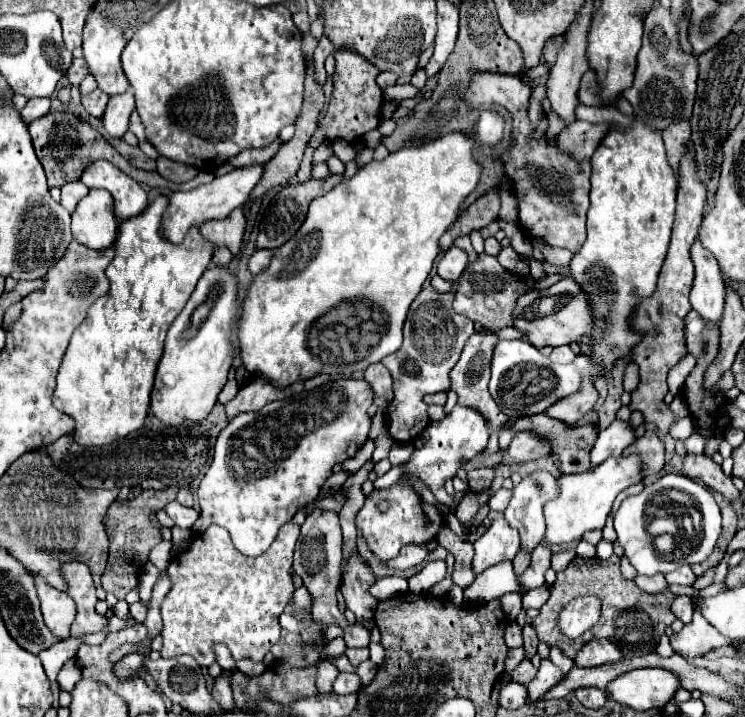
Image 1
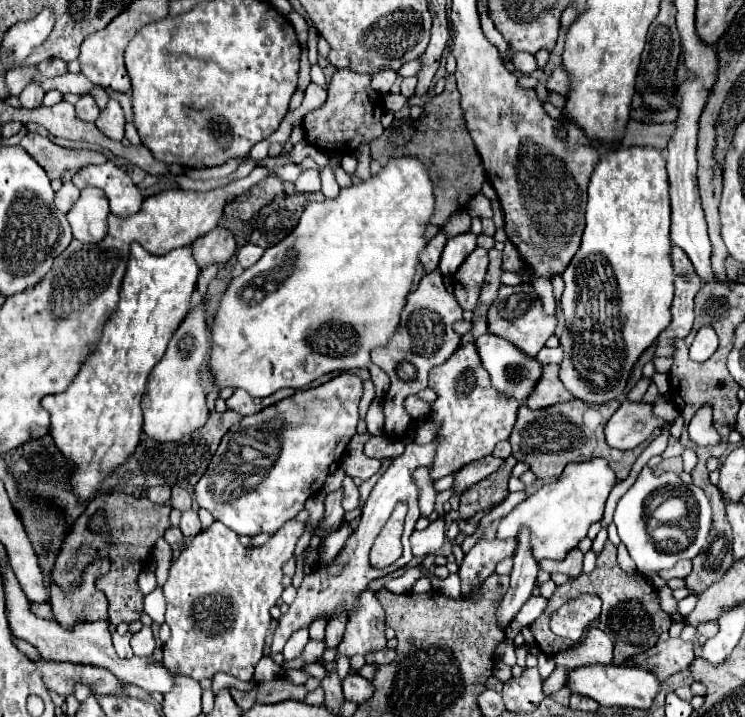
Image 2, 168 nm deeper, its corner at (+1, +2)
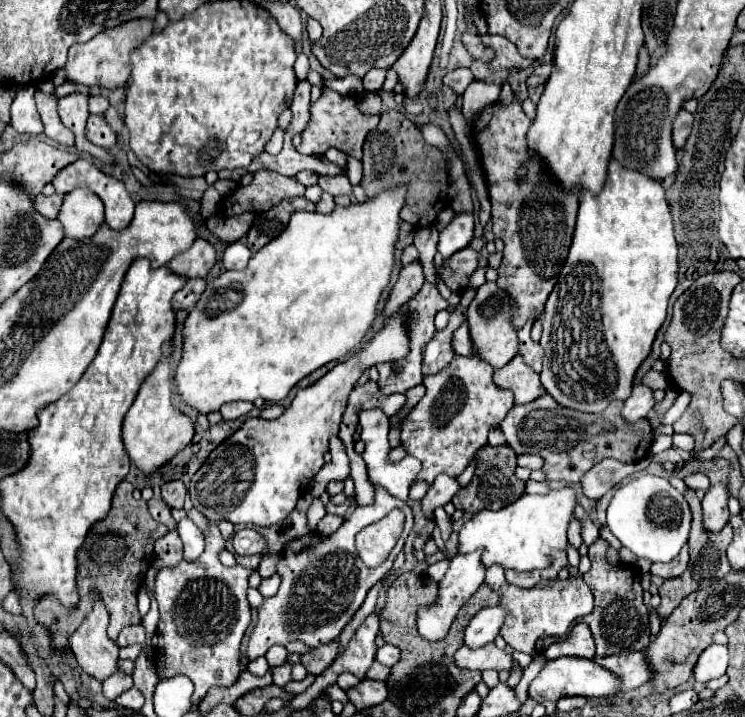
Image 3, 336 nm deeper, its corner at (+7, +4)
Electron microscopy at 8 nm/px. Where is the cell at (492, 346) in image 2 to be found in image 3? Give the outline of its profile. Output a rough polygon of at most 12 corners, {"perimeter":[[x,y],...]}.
{"perimeter":[[468,325],[454,331],[452,347],[458,355],[476,355]]}

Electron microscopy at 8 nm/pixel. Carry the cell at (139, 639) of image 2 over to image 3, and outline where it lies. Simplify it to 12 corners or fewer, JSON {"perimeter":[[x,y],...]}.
{"perimeter":[[119,668],[103,682],[107,699],[114,701],[130,689],[132,676]]}

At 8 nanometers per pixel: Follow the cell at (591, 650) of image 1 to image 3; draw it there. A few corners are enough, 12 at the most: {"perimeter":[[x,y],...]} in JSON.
{"perimeter":[[586,623],[546,649],[548,659],[594,659],[596,645]]}

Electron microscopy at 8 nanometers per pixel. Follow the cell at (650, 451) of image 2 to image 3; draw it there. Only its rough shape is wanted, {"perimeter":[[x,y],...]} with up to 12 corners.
{"perimeter":[[686,391],[676,397],[664,413],[664,425],[672,423],[684,413],[690,403]]}

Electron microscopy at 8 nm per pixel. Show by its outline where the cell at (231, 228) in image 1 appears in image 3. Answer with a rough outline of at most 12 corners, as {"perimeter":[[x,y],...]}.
{"perimeter":[[196,239],[168,267],[192,279],[206,277],[216,263],[214,245]]}

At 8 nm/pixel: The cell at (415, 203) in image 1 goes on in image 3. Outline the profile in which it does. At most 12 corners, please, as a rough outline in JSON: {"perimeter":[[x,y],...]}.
{"perimeter":[[408,187],[294,211],[184,323],[200,413],[364,343]]}

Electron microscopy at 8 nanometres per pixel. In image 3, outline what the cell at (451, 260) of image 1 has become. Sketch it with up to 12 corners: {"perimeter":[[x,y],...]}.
{"perimeter":[[458,213],[440,233],[438,253],[448,259],[474,237],[474,217]]}

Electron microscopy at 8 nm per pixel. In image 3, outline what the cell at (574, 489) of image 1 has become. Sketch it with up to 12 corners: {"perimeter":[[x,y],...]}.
{"perimeter":[[576,489],[522,495],[460,529],[458,553],[532,571],[566,551]]}

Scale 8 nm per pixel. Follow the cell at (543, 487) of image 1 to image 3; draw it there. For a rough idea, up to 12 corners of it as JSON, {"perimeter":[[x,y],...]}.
{"perimeter":[[504,607],[480,609],[464,631],[468,647],[482,647],[500,633]]}

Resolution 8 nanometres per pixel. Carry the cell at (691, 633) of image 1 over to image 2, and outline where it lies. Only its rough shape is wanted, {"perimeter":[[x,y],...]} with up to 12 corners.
{"perimeter":[[678,639],[658,641],[632,657],[658,681],[690,667],[694,647]]}

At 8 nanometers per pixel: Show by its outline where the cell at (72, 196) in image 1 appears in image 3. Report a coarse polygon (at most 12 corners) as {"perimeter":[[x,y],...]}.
{"perimeter":[[62,193],[38,195],[36,209],[44,217],[56,217]]}

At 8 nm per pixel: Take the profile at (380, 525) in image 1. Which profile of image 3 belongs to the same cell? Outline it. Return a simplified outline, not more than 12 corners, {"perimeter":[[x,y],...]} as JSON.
{"perimeter":[[404,513],[384,519],[356,535],[366,567],[388,559],[402,533]]}

